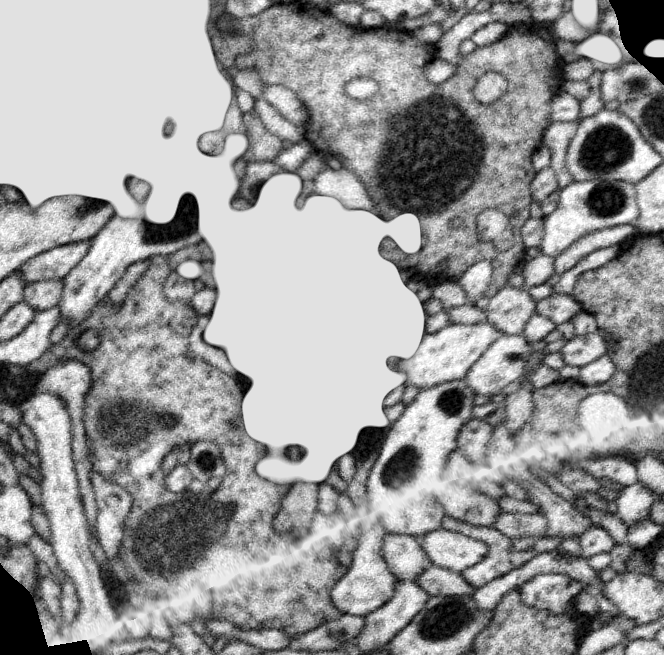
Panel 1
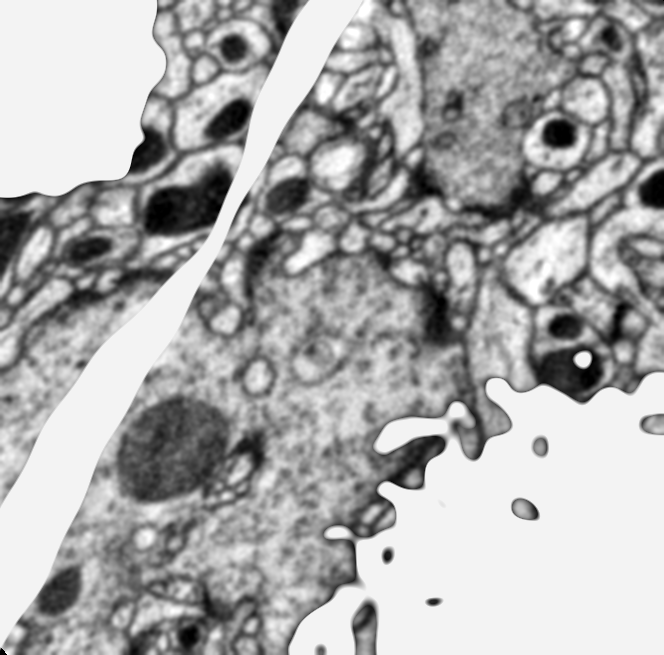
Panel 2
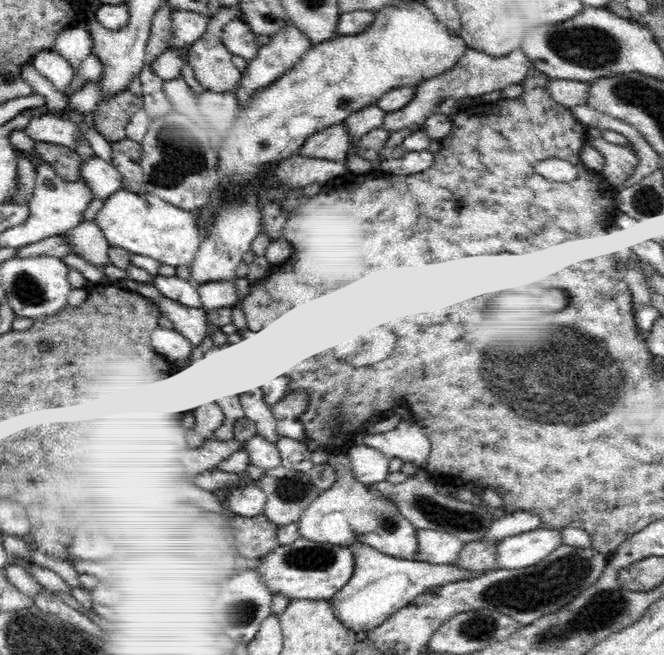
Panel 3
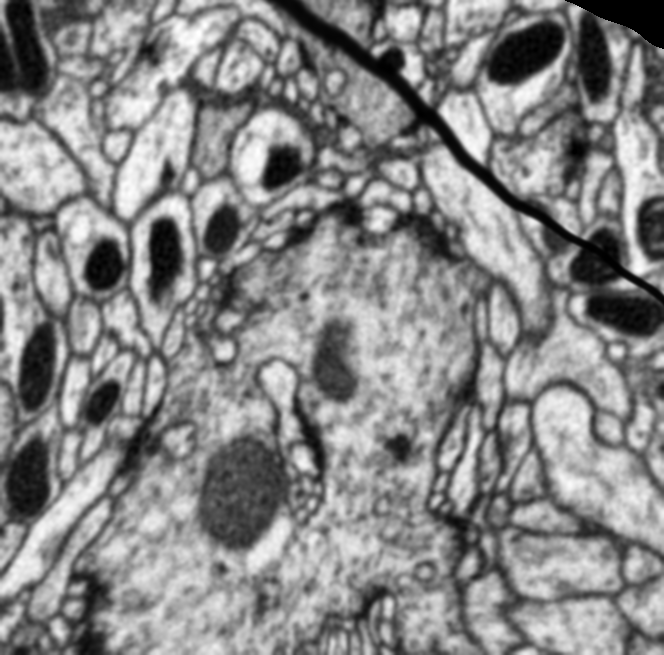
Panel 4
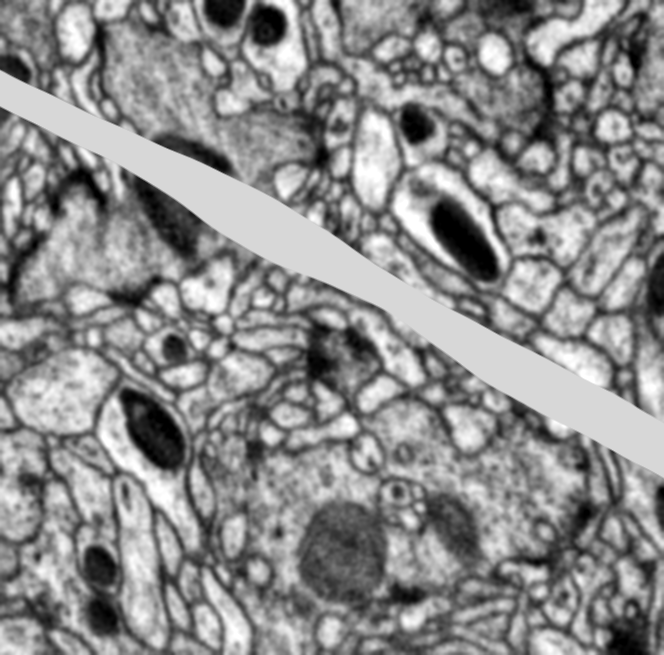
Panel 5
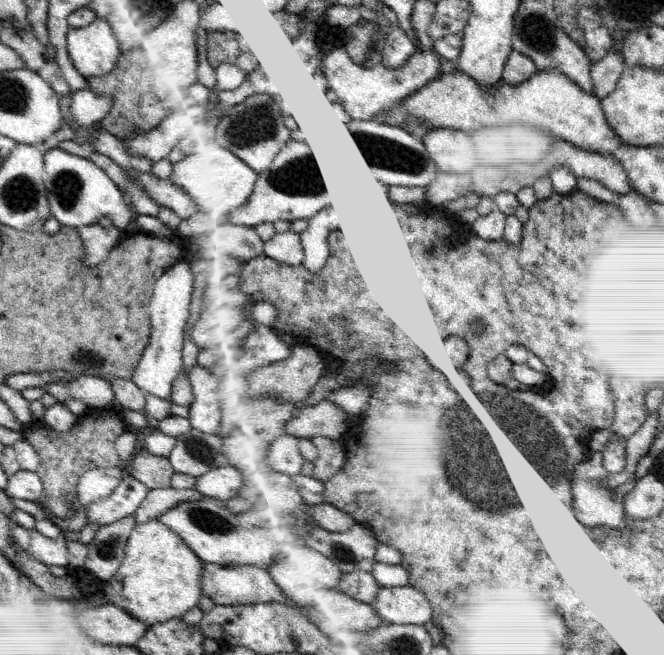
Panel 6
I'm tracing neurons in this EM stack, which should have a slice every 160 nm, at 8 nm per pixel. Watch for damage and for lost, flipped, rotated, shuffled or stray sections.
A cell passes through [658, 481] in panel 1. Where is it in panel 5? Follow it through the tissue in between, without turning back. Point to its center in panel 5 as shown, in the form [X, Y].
[603, 1]

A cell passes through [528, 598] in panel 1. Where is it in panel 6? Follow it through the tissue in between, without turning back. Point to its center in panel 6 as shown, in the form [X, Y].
[454, 13]

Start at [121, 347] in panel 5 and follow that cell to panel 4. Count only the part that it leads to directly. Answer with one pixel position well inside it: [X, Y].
[215, 127]

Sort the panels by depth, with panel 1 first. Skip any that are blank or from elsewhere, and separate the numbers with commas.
1, 5, 6, 3, 2, 4

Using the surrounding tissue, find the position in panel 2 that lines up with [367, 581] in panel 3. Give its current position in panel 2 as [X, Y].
[144, 152]

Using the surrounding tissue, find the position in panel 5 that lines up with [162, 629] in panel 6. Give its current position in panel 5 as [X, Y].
[9, 434]

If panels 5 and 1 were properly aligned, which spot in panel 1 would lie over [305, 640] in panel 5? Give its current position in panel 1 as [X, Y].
[32, 402]

